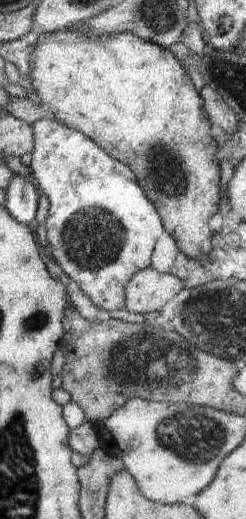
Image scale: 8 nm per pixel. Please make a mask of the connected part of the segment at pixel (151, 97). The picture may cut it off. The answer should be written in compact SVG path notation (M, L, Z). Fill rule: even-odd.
M75 23L71 25L69 29L63 29L63 31L55 31L55 33L46 33L43 37L44 41L38 40L35 51L31 51L30 54L30 66L31 66L31 79L33 79L33 85L39 93L39 97L43 99L48 112L51 116L55 117L61 123L68 125L71 129L80 131L85 134L85 137L92 139L101 149L106 150L114 158L119 161L129 161L129 165L133 165L133 173L137 175L137 181L141 185L141 189L145 189L145 195L149 197L149 201L153 201L153 205L157 205L157 211L161 213L161 219L165 232L167 232L177 244L177 247L181 249L189 259L195 259L195 261L201 261L207 257L207 253L203 253L203 247L205 241L211 241L213 239L213 230L211 226L211 220L216 216L219 211L219 193L221 193L221 169L219 169L219 161L215 157L217 153L217 145L215 145L215 139L211 135L211 129L213 124L210 122L209 116L204 109L204 101L201 99L200 93L195 89L191 78L181 65L180 60L173 54L168 48L163 48L157 43L151 43L151 41L145 41L141 37L137 37L135 33L111 33L111 35L95 35L91 37L89 31L87 35L81 33L82 23ZM181 173L183 173L183 179L185 179L185 189L183 189L183 197L181 197Z

